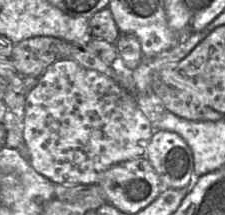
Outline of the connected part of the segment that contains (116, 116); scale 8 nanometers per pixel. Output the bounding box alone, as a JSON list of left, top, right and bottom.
[23,58,153,184]

